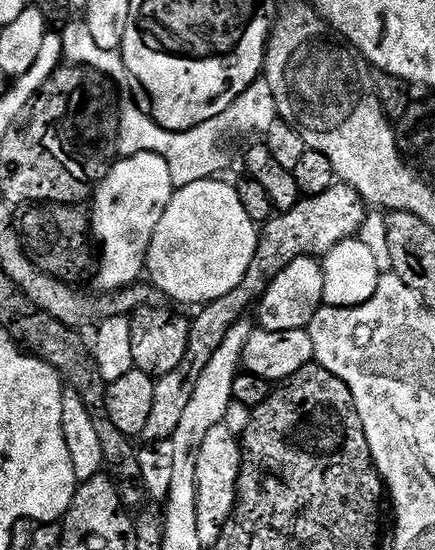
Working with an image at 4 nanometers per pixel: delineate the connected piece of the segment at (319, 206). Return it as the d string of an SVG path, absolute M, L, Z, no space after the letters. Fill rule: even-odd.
M337 182L322 195L303 197L290 211L275 215L263 225L256 253L250 262L250 270L244 281L230 294L213 300L211 304L203 305L199 309L200 317L191 321L192 333L184 360L170 374L156 380L154 410L150 410L150 422L146 422L143 434L145 441L169 439L174 430L178 430L178 422L182 422L182 414L186 414L190 398L194 398L194 390L198 386L202 370L206 368L216 348L223 342L228 329L243 317L240 315L247 310L252 299L254 302L263 293L280 273L280 269L299 256L310 255L314 258L326 256L338 242L351 239L359 233L367 213L367 207L359 193L349 184Z

